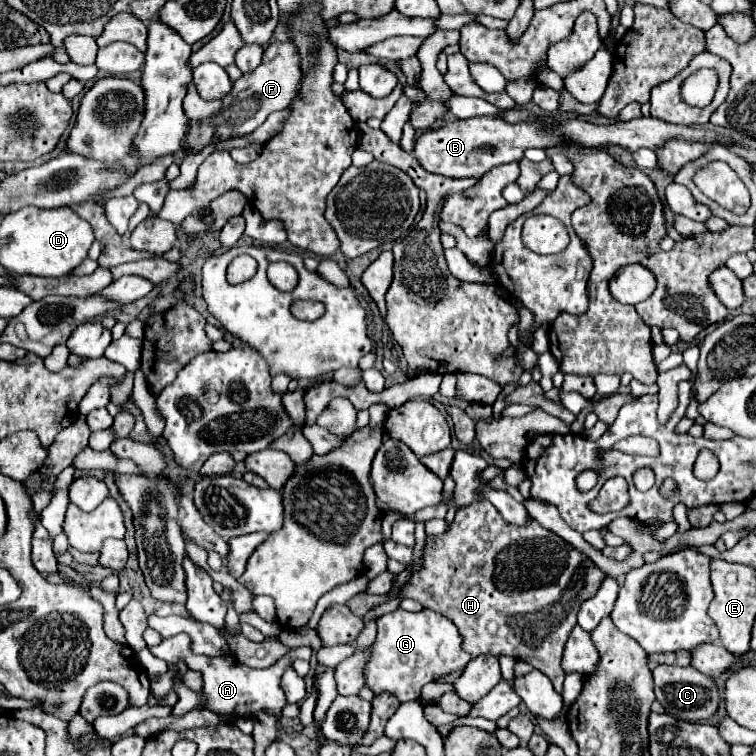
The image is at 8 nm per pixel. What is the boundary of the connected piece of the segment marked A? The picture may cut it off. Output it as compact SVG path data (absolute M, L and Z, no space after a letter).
M177 634L173 638L165 638L159 646L151 648L151 654L155 658L165 660L171 666L179 666L183 662L187 670L197 670L203 676L203 698L207 698L207 706L217 712L217 714L227 714L227 716L255 716L257 712L267 712L271 716L281 716L281 710L289 704L287 698L281 692L281 676L287 669L289 662L296 659L309 661L312 656L312 648L300 646L289 652L271 668L265 670L255 670L245 664L241 664L233 654L221 654L221 656L203 656L203 654L193 654L191 652L191 638L187 634Z

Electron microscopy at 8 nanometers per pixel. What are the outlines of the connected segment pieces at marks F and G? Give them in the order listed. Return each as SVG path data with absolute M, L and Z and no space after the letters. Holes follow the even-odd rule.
M271 42L265 48L263 62L249 74L243 74L237 82L233 82L231 94L223 100L203 100L195 88L195 84L187 84L187 96L183 100L183 110L189 116L189 132L183 140L183 150L191 154L199 154L203 148L225 142L237 136L251 134L257 126L261 126L267 116L275 110L283 110L295 98L301 82L299 54L291 42ZM219 106L235 106L235 108L219 108Z
M395 610L391 614L385 614L377 620L379 632L373 642L373 652L363 668L365 686L371 688L373 696L379 696L383 692L393 694L399 702L409 702L419 698L421 688L427 682L443 680L449 674L463 670L465 664L471 660L471 656L461 648L463 638L457 630L457 626L433 612L433 610L421 610L421 612L405 612Z

